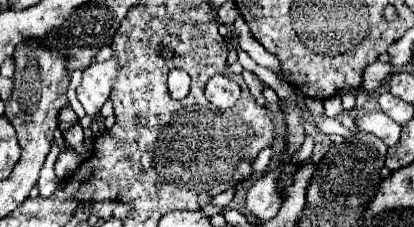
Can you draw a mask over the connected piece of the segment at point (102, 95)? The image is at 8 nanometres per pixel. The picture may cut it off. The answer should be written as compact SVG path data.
M110 57L104 63L90 63L84 69L76 95L90 117L94 117L100 111L100 107L108 101L112 81L114 77L118 77L118 67L118 59Z

